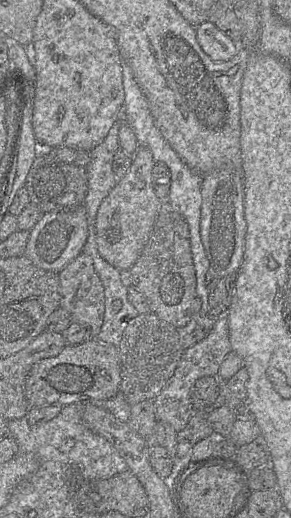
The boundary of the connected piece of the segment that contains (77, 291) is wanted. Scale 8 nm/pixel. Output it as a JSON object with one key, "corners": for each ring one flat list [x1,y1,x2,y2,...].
{"corners":[[80,253,59,272,60,308,66,310,72,323,78,323,90,330,96,337,101,330,105,313,105,294,102,282,95,271,93,260]]}

